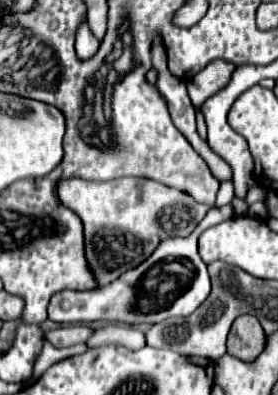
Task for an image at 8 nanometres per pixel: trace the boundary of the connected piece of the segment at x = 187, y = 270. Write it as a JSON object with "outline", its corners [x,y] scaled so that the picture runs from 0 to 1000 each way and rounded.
{"outline":[[[824,514],[795,527],[759,529],[680,600],[608,600],[572,615],[565,635],[478,686],[457,686],[406,716],[327,732],[327,737],[219,737],[183,752],[176,808],[234,823],[385,813],[385,818],[572,818],[608,803],[687,797],[759,742],[759,711],[745,671],[716,651],[709,605],[737,575],[788,567],[842,547]]]}

